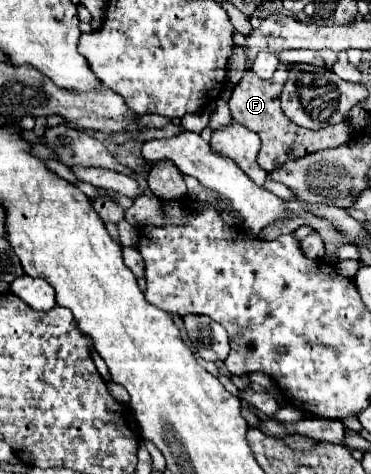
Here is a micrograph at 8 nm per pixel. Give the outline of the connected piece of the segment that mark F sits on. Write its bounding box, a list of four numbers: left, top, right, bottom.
[228,64,354,172]

